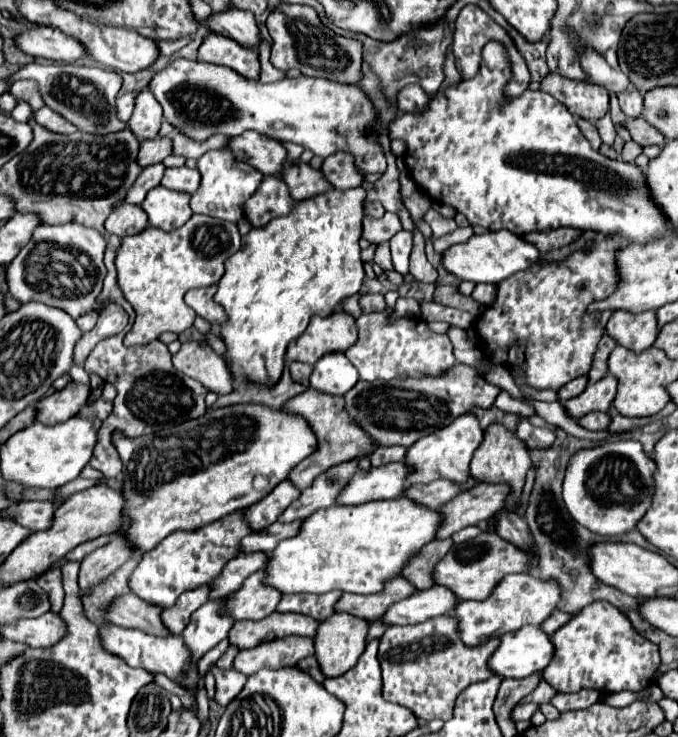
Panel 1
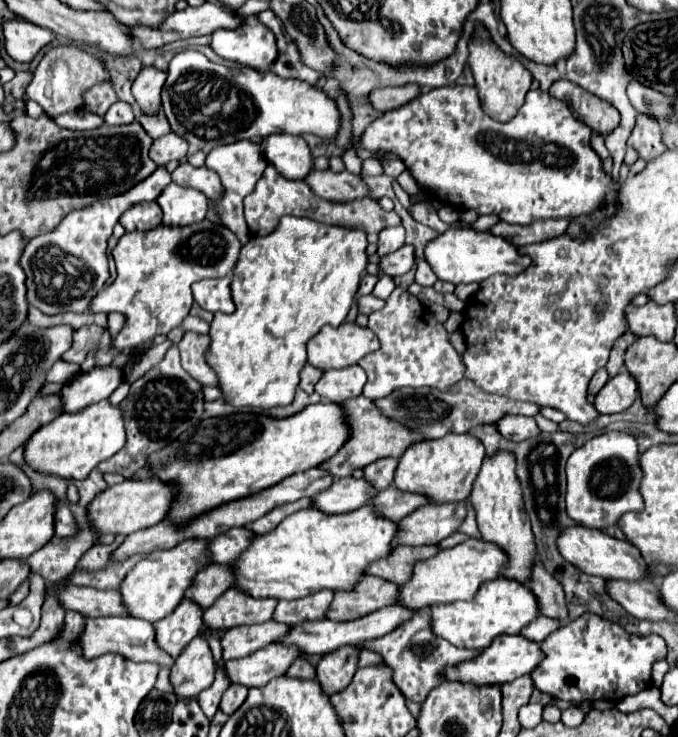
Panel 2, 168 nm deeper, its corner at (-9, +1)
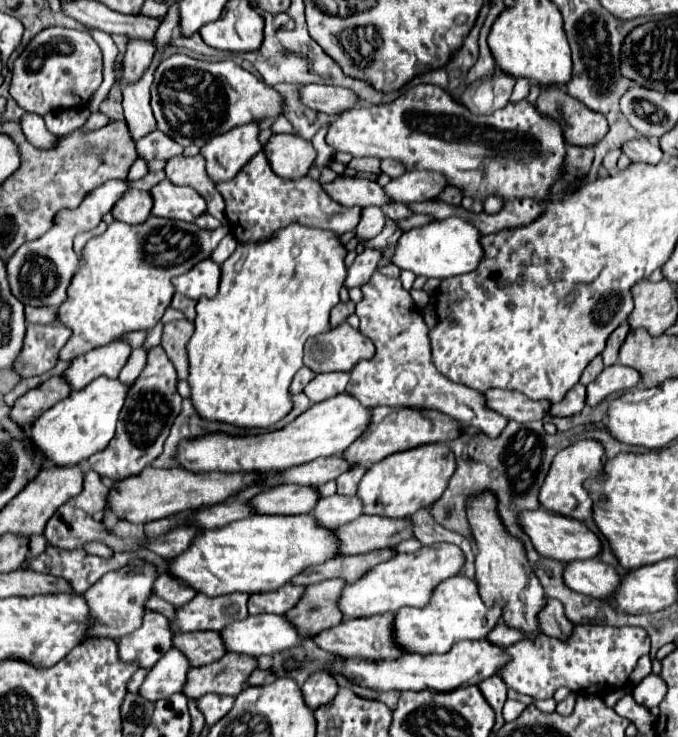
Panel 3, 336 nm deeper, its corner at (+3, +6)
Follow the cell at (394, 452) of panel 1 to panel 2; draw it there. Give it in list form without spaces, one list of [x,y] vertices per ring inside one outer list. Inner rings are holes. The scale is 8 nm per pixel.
[[[380,458],[372,464],[368,464],[364,468],[364,478],[376,488],[376,490],[384,490],[390,486],[390,482],[394,480],[394,472],[396,472],[396,464],[398,458]]]

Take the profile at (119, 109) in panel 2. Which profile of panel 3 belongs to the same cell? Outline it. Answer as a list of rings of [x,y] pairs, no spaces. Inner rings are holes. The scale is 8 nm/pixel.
[[[92,113],[90,117],[88,117],[88,121],[84,123],[84,131],[94,131],[94,129],[100,129],[100,127],[104,127],[108,123],[108,117],[106,115],[100,115],[100,113]]]

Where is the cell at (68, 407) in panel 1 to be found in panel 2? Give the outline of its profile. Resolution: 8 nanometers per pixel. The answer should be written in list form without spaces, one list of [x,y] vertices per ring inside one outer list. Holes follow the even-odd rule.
[[[114,366],[94,368],[74,376],[60,392],[64,412],[78,412],[78,408],[86,408],[88,404],[108,398],[120,386],[120,382],[122,372]]]

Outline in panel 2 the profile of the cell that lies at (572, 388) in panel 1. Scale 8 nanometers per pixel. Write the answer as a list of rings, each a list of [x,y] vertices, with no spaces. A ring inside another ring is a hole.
[[[602,368],[602,370],[598,370],[594,376],[592,376],[592,380],[590,380],[590,386],[588,386],[588,396],[592,398],[592,396],[596,396],[598,394],[598,390],[606,384],[606,380],[608,380],[608,374],[606,374],[606,370]]]

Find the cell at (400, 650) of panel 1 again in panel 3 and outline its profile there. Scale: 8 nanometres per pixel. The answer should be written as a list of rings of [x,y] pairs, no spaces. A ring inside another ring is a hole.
[[[380,613],[374,617],[360,617],[360,619],[342,619],[336,627],[322,631],[316,635],[314,643],[338,657],[364,657],[364,659],[396,659],[404,651],[400,651],[392,639],[392,619],[394,613]]]

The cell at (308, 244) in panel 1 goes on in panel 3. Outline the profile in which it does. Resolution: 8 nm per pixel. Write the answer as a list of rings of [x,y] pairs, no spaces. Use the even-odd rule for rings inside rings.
[[[292,223],[284,229],[280,229],[272,239],[264,241],[264,243],[244,243],[238,245],[236,251],[224,261],[222,265],[222,279],[220,279],[220,291],[216,293],[216,297],[208,299],[208,301],[198,301],[196,305],[196,319],[194,319],[194,335],[188,341],[188,385],[190,385],[190,399],[194,405],[194,411],[198,417],[206,419],[206,421],[222,421],[222,423],[230,423],[234,427],[240,429],[268,429],[272,425],[276,425],[282,417],[286,417],[292,411],[292,395],[290,395],[290,383],[294,373],[304,365],[302,363],[302,349],[306,339],[328,331],[330,323],[330,309],[340,301],[338,293],[344,285],[344,279],[348,275],[346,265],[344,265],[344,257],[346,257],[346,249],[344,245],[338,241],[336,233],[332,231],[320,231],[320,229],[312,229],[312,227],[304,227],[298,223]]]

